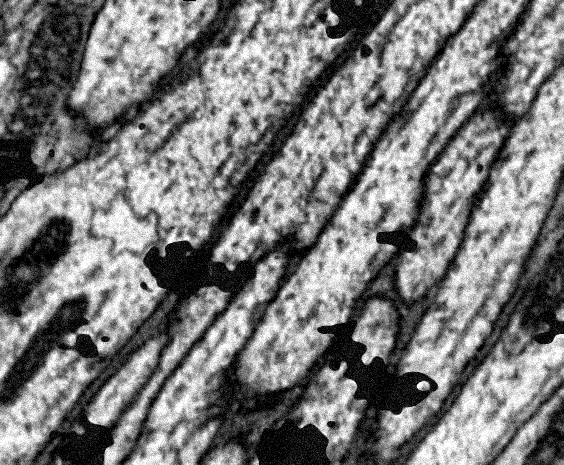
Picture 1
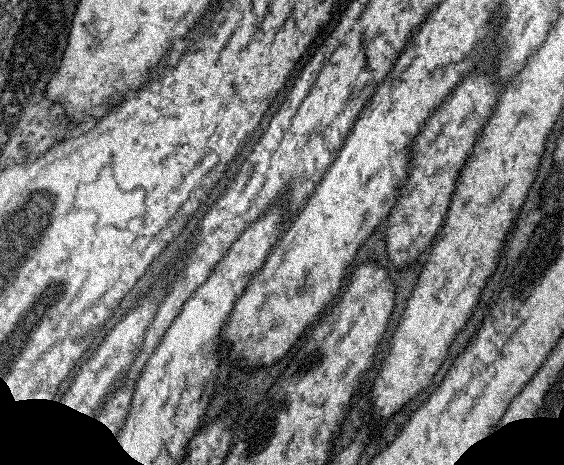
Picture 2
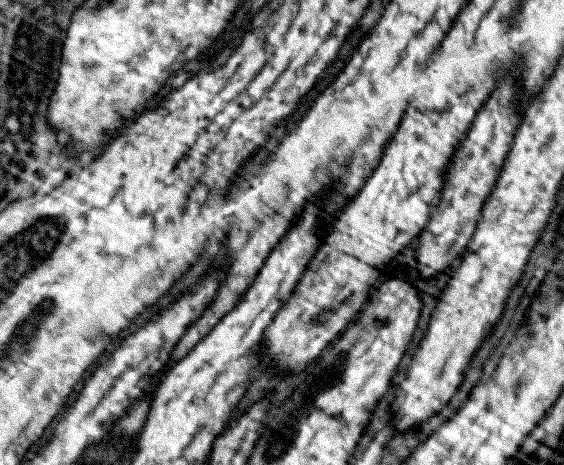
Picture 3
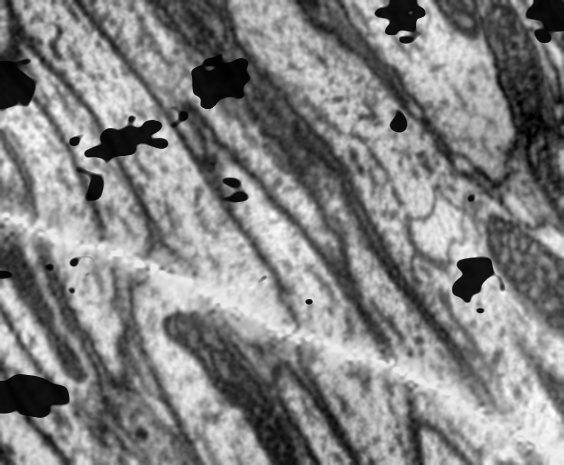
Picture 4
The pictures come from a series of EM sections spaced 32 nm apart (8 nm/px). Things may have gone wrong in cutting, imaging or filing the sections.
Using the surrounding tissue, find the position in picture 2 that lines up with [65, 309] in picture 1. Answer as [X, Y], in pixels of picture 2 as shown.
[50, 287]

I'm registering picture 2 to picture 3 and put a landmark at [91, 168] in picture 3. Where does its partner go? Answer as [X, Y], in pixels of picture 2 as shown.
[77, 143]

